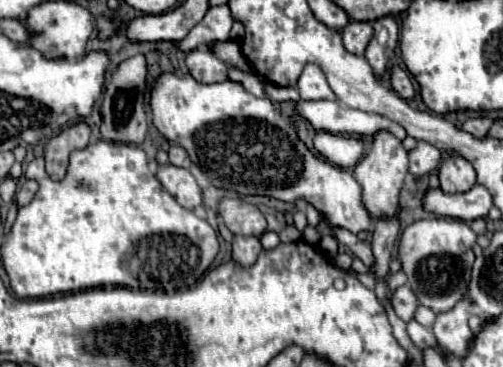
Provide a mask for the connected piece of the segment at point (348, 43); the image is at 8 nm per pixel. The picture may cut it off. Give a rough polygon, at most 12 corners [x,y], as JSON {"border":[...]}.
{"border":[[350,21],[342,29],[344,47],[364,55],[374,31],[370,23]]}

